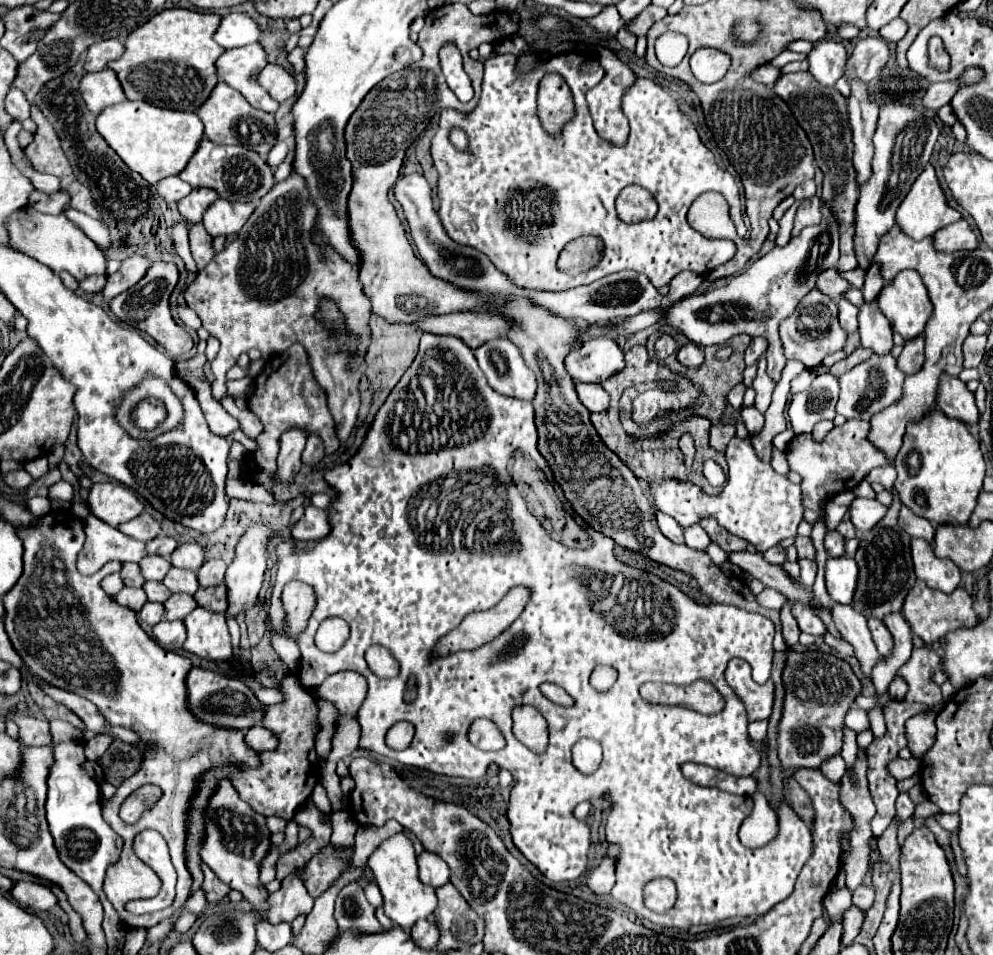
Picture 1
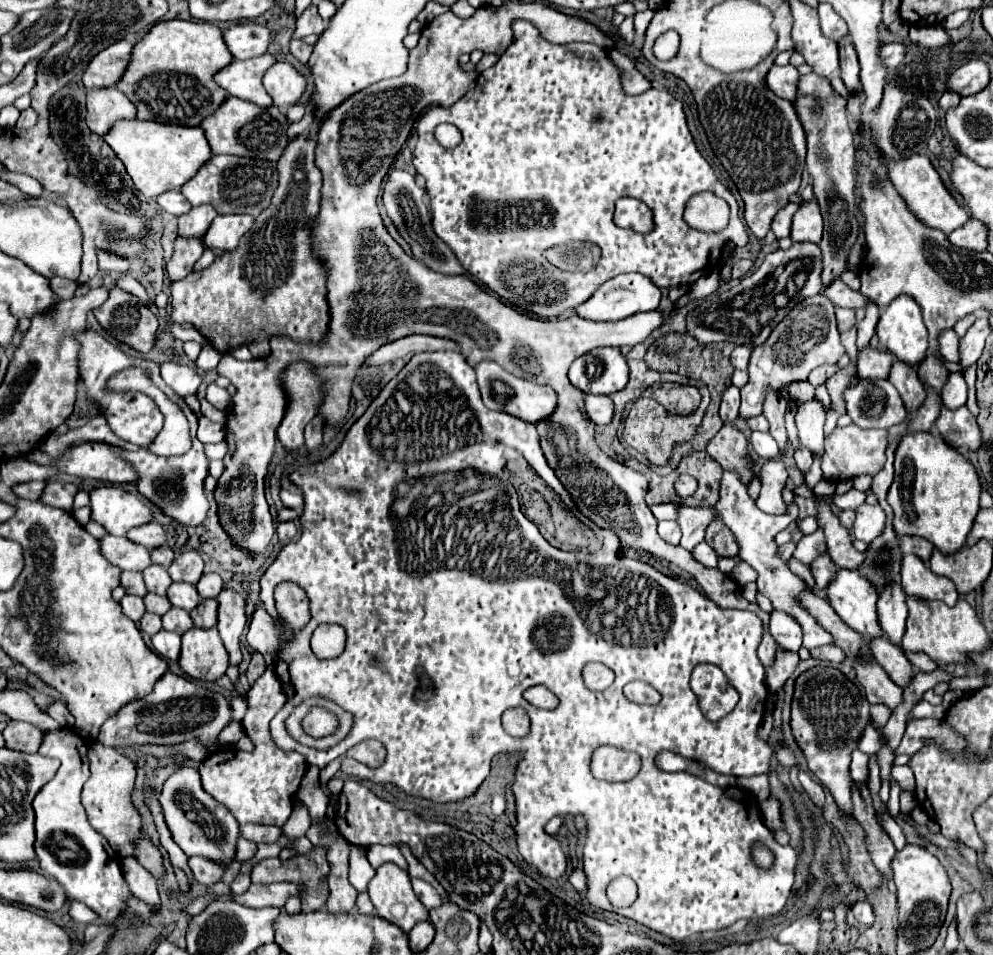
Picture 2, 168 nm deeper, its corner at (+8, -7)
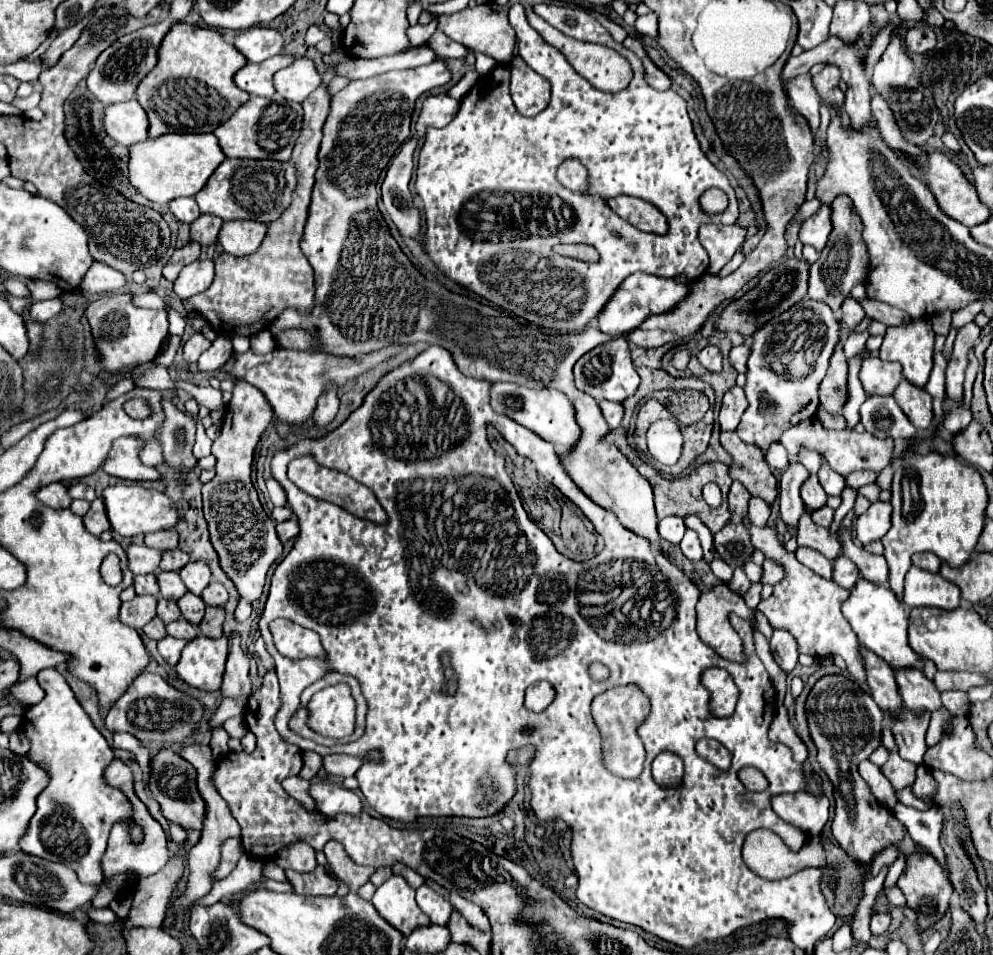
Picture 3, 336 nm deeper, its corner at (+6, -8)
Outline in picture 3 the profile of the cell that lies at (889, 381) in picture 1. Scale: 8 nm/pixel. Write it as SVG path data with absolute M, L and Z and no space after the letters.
M868 397L860 409L862 425L878 439L912 439L916 429L894 397Z

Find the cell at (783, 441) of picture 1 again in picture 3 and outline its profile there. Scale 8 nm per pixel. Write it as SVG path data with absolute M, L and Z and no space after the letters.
M774 443L768 453L766 453L766 461L770 467L774 469L784 469L788 467L788 459L786 459L786 449L780 443Z

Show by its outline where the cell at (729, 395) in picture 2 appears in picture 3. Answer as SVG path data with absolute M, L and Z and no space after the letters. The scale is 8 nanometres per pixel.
M732 387L726 395L724 395L724 401L722 401L722 409L720 409L720 429L722 431L734 431L740 423L740 417L742 413L746 411L748 407L748 401L746 401L746 395L744 395L744 389L740 387Z

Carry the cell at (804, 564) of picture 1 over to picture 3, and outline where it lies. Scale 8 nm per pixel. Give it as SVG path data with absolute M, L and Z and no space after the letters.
M798 547L796 549L796 559L802 565L810 567L814 573L822 575L824 579L830 579L832 577L832 563L822 553L818 553L814 549L808 549L808 547Z

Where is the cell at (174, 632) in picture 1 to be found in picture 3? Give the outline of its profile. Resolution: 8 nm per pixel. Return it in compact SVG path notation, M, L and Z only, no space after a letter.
M164 637L158 641L158 653L164 657L164 661L174 667L180 659L180 653L184 649L186 641L184 639L176 639L176 637Z

